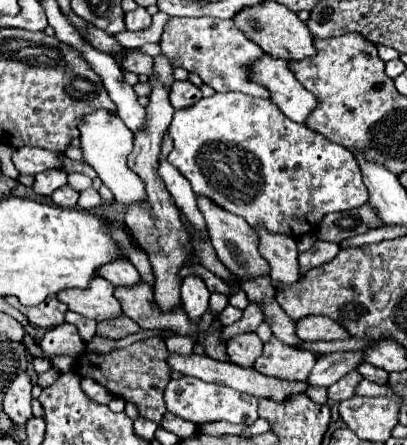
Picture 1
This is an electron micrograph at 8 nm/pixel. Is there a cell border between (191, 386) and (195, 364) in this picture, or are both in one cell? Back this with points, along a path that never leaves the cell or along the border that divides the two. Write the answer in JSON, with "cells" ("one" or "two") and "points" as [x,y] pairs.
{"cells":"two","points":[[184,376],[197,377],[197,379],[202,379],[209,383],[226,385],[258,398]]}

